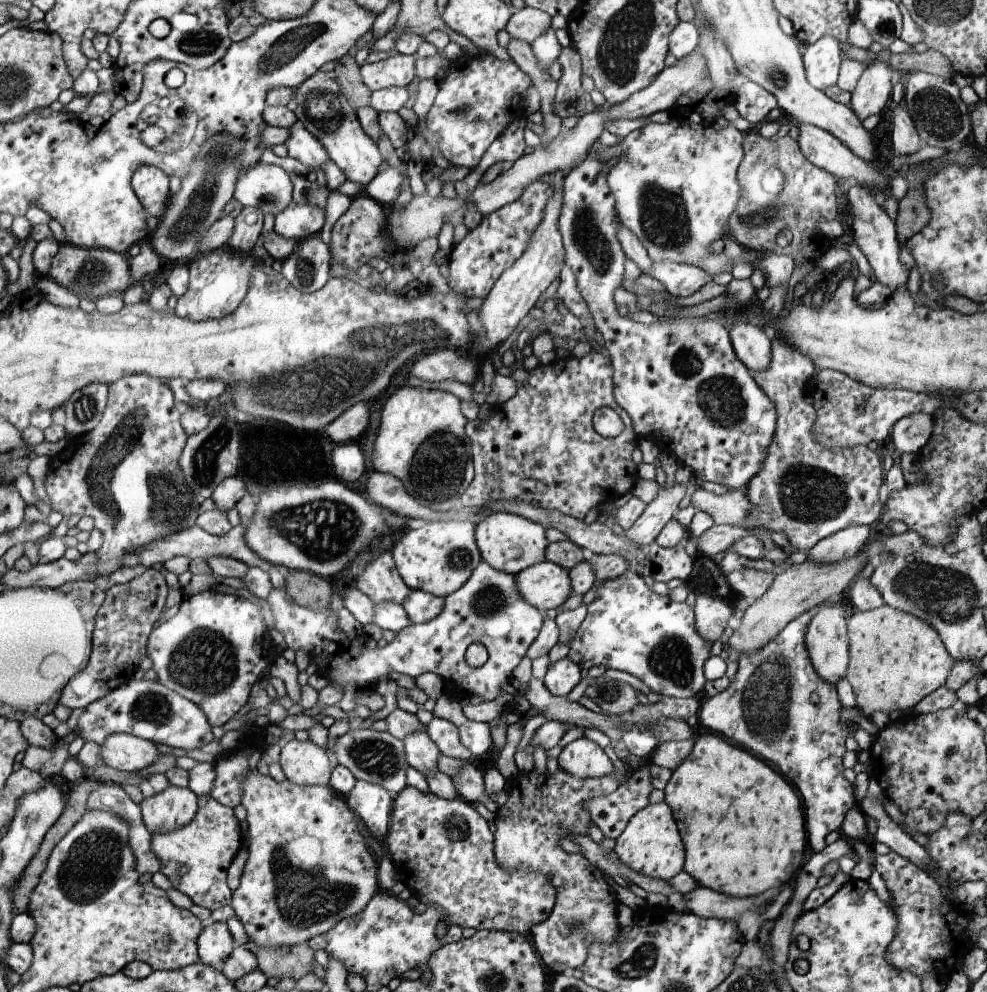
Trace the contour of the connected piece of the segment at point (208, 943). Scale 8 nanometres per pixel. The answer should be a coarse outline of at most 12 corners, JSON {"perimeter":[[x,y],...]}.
{"perimeter":[[210,922],[198,940],[203,963],[222,971],[232,954],[227,924]]}

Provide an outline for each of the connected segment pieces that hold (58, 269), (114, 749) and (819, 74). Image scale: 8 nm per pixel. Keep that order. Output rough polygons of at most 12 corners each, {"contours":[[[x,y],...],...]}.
{"contours":[[[60,243],[48,278],[93,302],[134,284],[128,261]],[[112,734],[100,745],[106,766],[140,772],[158,758],[157,744]],[[825,34],[806,44],[810,86],[837,84],[844,57],[840,41]]]}

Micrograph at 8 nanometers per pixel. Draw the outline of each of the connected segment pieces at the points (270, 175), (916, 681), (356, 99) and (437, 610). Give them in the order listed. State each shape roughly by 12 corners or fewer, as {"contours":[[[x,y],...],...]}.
{"contours":[[[256,163],[237,177],[234,200],[278,216],[295,182],[280,165]],[[886,604],[847,620],[856,707],[915,707],[955,660],[920,618]],[[346,54],[335,66],[336,80],[352,108],[370,104],[361,66]],[[411,590],[401,605],[411,622],[434,620],[444,597]]]}

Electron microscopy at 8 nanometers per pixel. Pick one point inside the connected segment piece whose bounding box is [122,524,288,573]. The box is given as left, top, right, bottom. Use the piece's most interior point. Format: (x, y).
(193, 542)

